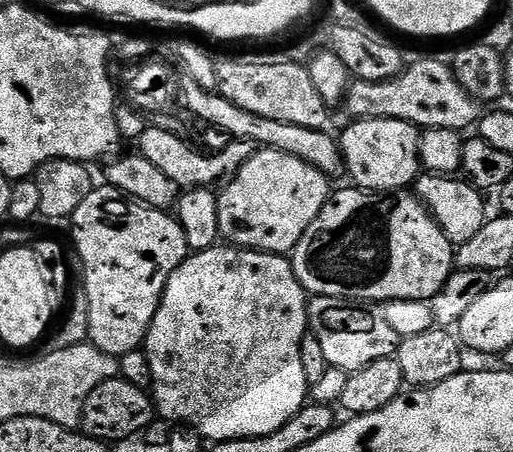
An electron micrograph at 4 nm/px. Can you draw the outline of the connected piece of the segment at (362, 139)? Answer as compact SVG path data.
M378 118L377 120L357 120L353 119L351 121L352 125L345 130L344 133L339 133L338 139L340 142L340 152L344 155L344 167L346 169L347 175L352 175L352 180L354 183L360 187L360 190L367 190L372 194L385 194L384 192L396 192L399 193L401 190L408 190L415 185L418 177L421 175L422 169L420 166L420 133L421 129L417 128L416 125L410 122L402 122L401 120L391 120L390 118Z

